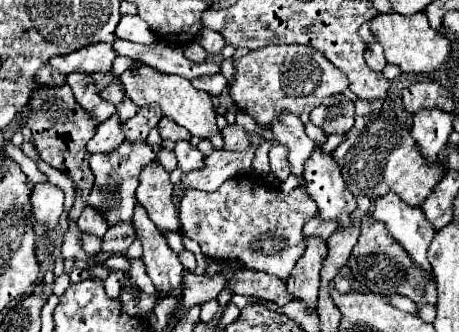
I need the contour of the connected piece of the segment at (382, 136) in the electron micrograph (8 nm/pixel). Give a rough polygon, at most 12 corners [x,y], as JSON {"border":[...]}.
{"border":[[401,93],[355,117],[333,157],[353,195],[423,205],[443,177]]}

